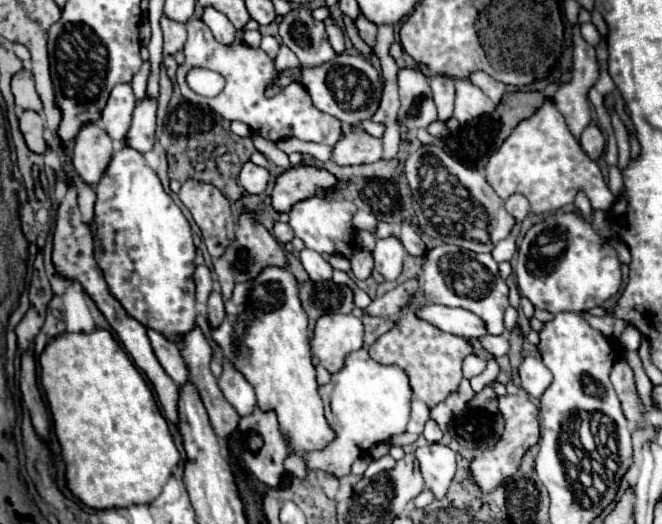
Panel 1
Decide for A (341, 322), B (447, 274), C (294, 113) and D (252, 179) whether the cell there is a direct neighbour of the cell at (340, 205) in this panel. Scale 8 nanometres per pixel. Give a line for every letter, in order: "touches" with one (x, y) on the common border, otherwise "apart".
A: apart
B: apart
C: apart
D: apart

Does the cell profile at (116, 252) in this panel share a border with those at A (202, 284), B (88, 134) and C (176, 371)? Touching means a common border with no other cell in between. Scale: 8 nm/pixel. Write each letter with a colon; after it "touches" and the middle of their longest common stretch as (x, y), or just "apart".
A: touches (195, 286)
B: touches (105, 168)
C: touches (163, 336)

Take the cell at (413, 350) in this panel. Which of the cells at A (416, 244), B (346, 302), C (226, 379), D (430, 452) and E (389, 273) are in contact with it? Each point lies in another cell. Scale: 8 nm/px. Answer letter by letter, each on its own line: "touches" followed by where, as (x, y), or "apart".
A: apart
B: apart
C: apart
D: apart
E: apart

